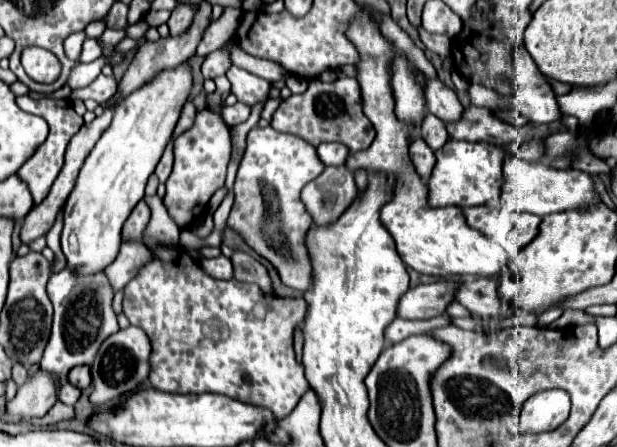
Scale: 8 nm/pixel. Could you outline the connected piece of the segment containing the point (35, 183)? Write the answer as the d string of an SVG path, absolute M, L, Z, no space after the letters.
M79 120L79 124L49 124L47 140L39 146L35 156L31 156L19 168L17 178L27 184L35 206L41 204L41 200L47 196L53 180L57 178L57 172L61 170L65 148L81 126L83 120Z

